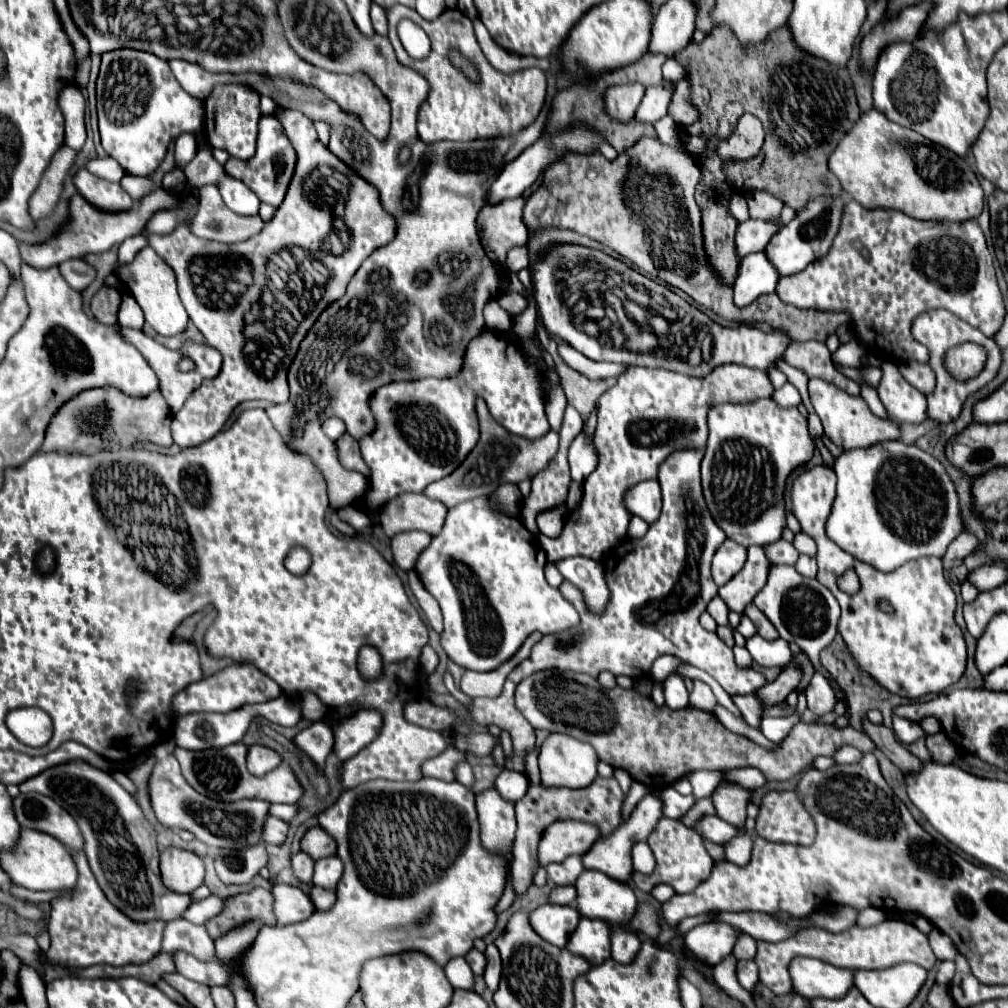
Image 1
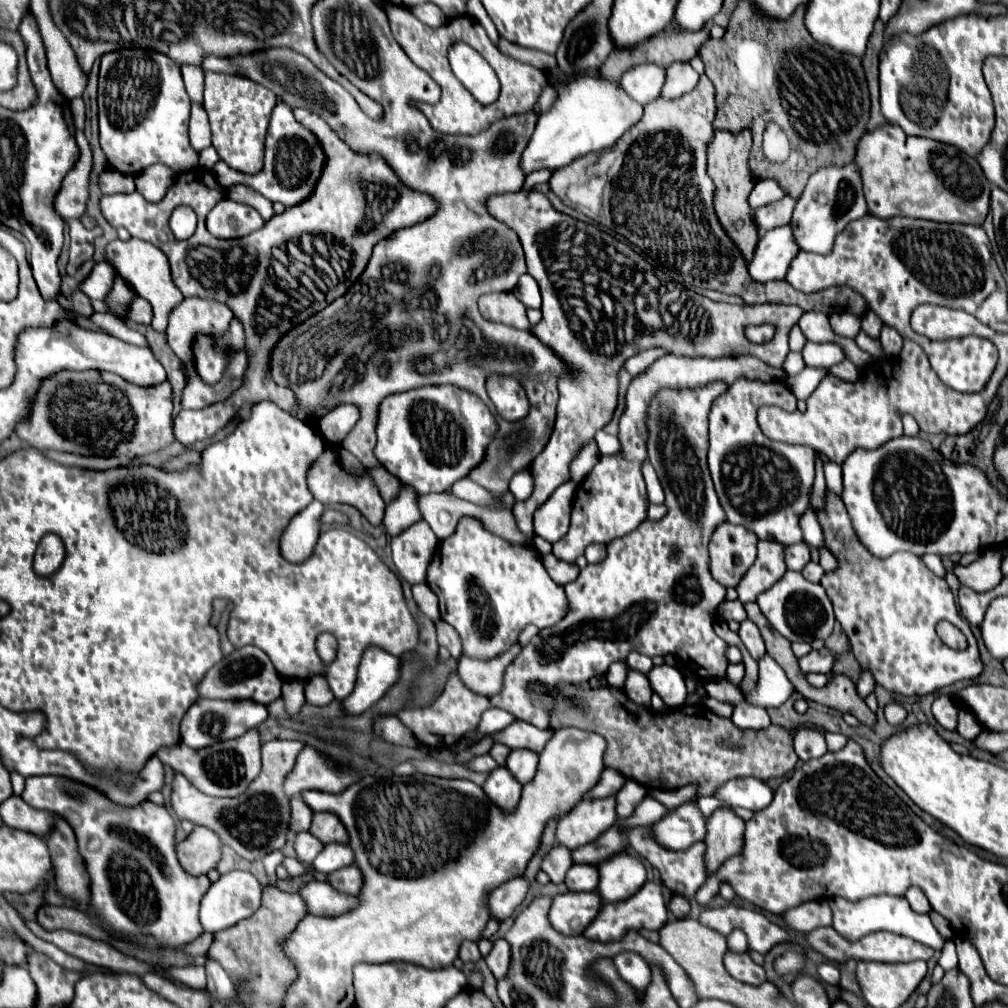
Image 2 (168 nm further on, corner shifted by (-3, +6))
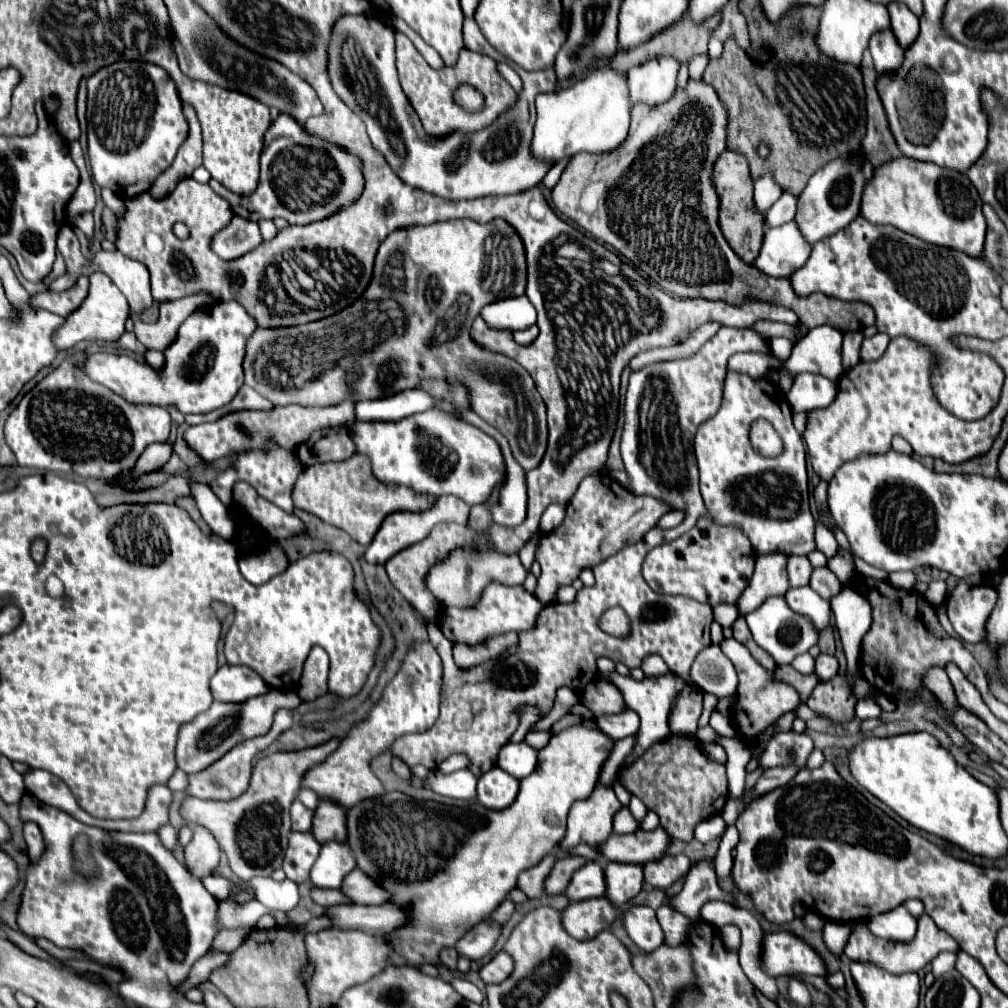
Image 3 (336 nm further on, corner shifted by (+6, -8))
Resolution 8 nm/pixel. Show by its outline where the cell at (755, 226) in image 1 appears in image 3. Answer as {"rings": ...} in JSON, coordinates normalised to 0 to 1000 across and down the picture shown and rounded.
{"rings":[[[777,191],[769,199],[769,203],[759,211],[761,225],[773,225],[773,223],[785,219],[789,215],[789,209],[791,209],[791,195],[785,191]]]}

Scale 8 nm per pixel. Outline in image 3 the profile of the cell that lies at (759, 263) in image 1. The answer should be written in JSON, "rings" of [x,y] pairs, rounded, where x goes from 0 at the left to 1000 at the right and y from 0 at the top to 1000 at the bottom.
{"rings":[[[777,221],[759,229],[757,245],[749,257],[749,265],[765,275],[787,273],[805,253],[805,243],[797,237],[791,221]]]}

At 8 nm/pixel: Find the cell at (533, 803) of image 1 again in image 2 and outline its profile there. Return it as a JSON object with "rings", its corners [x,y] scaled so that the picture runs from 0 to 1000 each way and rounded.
{"rings":[[[520,868],[498,876],[498,878],[496,878],[494,882],[490,882],[488,888],[484,890],[486,906],[488,906],[490,910],[494,910],[496,914],[500,914],[502,910],[506,910],[506,908],[510,906],[510,902],[520,894],[524,880],[526,880],[526,876],[520,872]]]}

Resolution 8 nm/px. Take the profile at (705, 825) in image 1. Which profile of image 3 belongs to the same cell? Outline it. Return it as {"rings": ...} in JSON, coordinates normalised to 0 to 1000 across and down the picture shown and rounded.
{"rings":[[[652,820],[650,824],[636,824],[624,828],[606,828],[602,836],[596,836],[592,842],[600,854],[614,854],[614,856],[642,856],[648,852],[658,850],[664,840],[664,828]]]}

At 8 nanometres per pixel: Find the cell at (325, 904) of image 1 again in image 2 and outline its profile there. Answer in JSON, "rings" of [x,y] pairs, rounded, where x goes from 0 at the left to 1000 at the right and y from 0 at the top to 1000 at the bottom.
{"rings":[[[345,858],[341,862],[335,862],[333,866],[327,866],[325,876],[341,888],[355,888],[359,880],[359,870],[353,858]]]}

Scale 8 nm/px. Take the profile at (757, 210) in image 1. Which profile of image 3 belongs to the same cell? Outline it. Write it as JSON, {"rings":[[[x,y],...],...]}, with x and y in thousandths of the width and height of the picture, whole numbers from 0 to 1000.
{"rings":[[[757,172],[749,178],[749,205],[753,209],[761,209],[773,195],[777,188],[769,182],[767,172]]]}

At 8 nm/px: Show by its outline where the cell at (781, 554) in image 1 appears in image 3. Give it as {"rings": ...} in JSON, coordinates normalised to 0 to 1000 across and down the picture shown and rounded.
{"rings":[[[783,553],[781,566],[783,566],[785,582],[797,582],[797,580],[803,580],[803,572],[805,572],[807,563],[801,553]]]}

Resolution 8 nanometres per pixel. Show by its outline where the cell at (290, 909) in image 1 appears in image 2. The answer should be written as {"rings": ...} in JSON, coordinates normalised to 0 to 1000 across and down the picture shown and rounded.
{"rings":[[[313,872],[300,878],[298,890],[310,908],[335,908],[347,904],[353,898],[353,890],[337,888],[327,878]]]}

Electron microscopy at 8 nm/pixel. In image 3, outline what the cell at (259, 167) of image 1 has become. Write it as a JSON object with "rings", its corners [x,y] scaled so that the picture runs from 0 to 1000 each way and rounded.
{"rings":[[[277,112],[263,132],[263,146],[259,152],[259,178],[253,191],[247,195],[233,193],[225,189],[213,178],[207,180],[209,188],[227,199],[233,213],[249,219],[281,215],[289,223],[305,223],[309,219],[318,219],[332,209],[340,209],[356,197],[362,186],[358,158],[344,148],[326,142],[314,134],[301,130],[301,124],[289,118],[289,114]]]}

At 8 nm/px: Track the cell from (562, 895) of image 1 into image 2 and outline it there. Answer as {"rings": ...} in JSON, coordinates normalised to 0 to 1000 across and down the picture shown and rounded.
{"rings":[[[567,858],[562,866],[562,878],[565,884],[591,884],[593,862],[591,858]]]}

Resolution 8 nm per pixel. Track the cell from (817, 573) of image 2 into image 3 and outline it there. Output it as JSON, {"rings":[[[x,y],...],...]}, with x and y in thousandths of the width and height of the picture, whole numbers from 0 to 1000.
{"rings":[[[793,582],[793,584],[783,584],[779,588],[781,600],[793,608],[793,610],[801,610],[805,614],[805,618],[809,618],[811,626],[816,626],[822,620],[824,614],[824,602],[822,596],[814,594],[805,582]]]}

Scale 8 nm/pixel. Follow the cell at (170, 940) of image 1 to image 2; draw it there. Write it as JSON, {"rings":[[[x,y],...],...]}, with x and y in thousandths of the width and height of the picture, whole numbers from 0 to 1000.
{"rings":[[[204,947],[204,965],[206,965],[206,981],[220,993],[230,993],[234,989],[232,975],[228,973],[226,965],[222,965],[220,957],[210,953],[208,947]]]}

